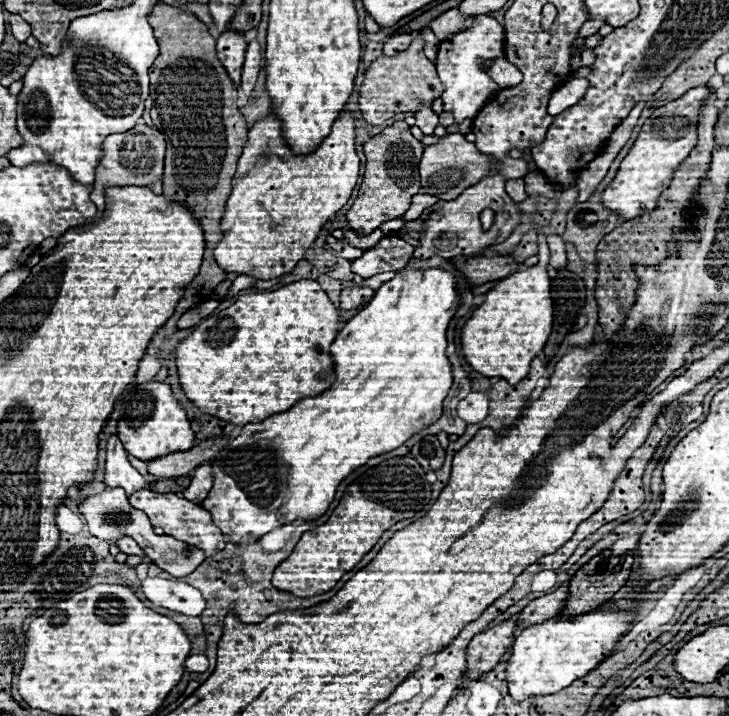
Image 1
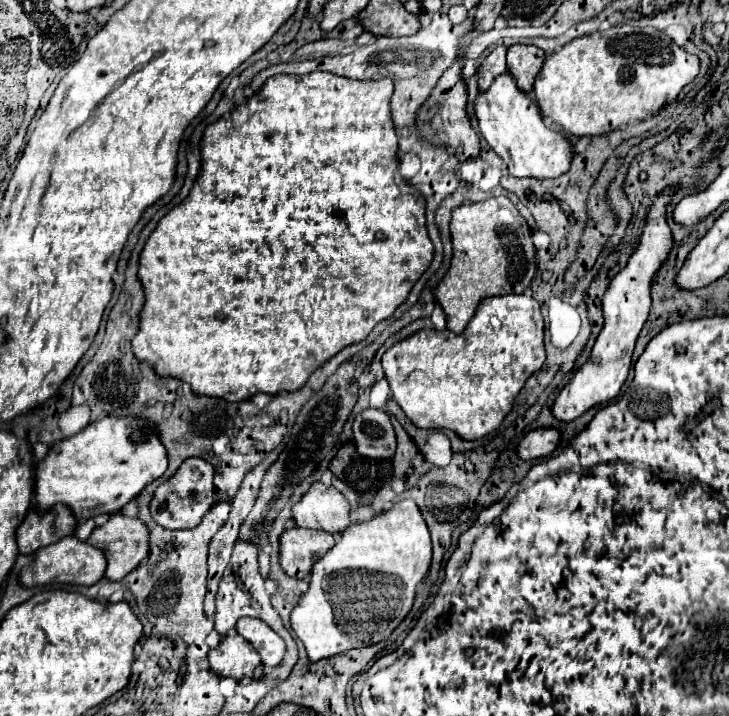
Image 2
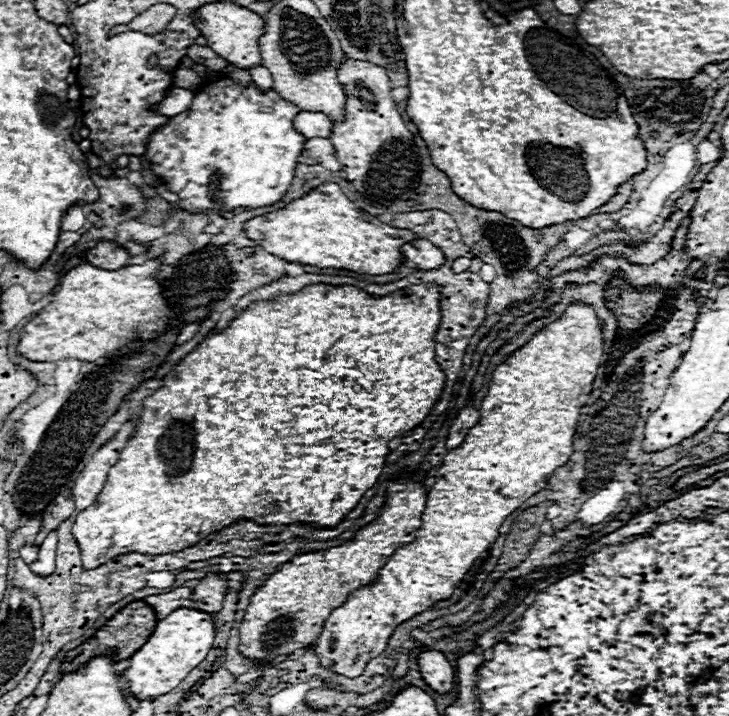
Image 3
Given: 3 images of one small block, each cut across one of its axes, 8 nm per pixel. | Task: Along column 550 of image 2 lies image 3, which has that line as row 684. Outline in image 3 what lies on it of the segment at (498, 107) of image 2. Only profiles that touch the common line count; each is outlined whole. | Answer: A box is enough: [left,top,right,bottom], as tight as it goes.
[124,608,214,700]

